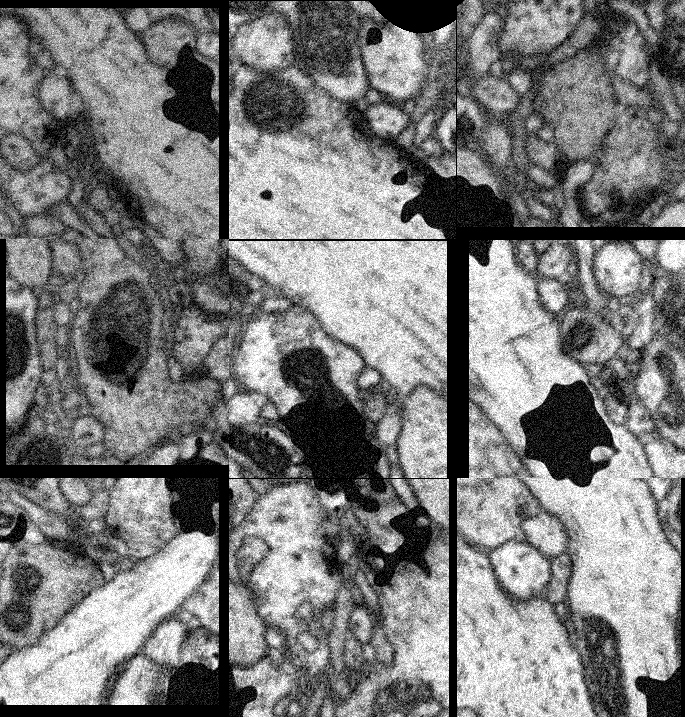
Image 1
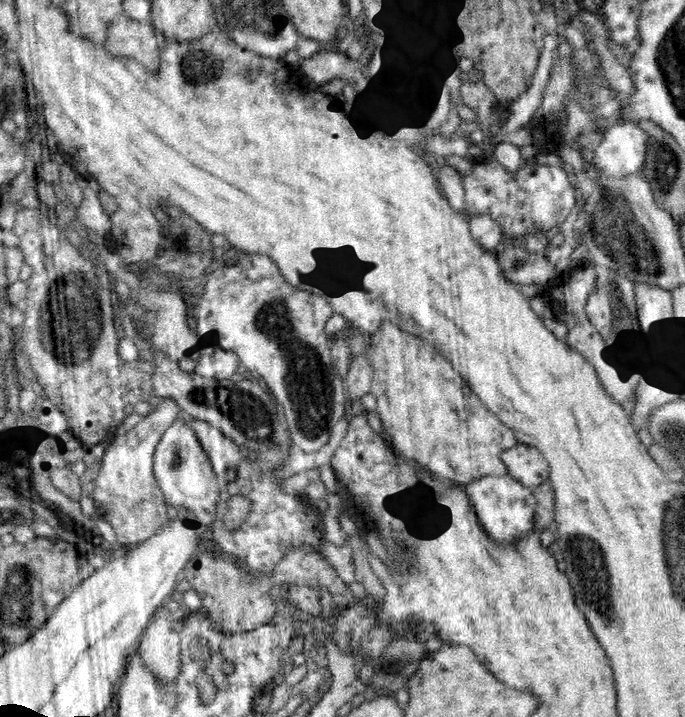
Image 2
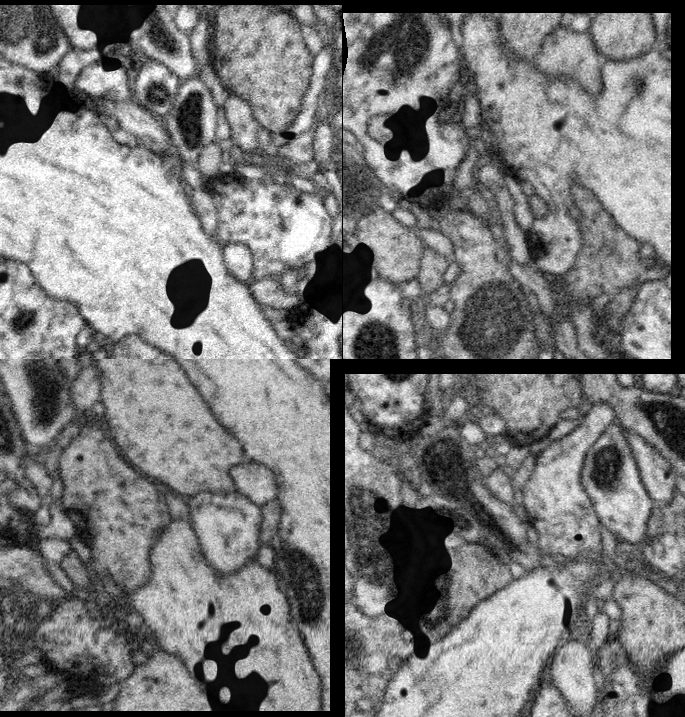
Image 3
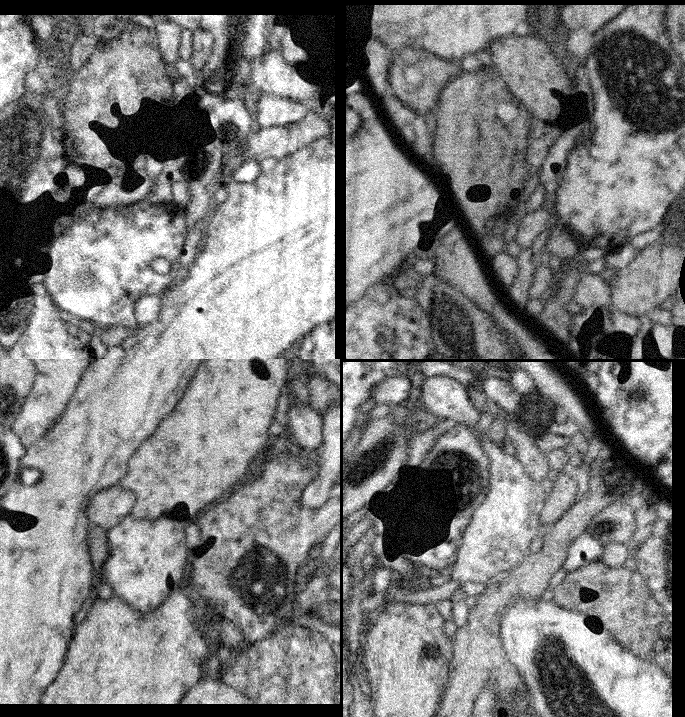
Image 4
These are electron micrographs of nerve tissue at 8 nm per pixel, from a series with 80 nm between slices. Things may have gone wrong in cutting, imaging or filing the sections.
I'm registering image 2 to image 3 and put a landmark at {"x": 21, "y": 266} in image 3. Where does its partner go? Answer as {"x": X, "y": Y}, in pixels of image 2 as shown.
{"x": 268, "y": 258}

